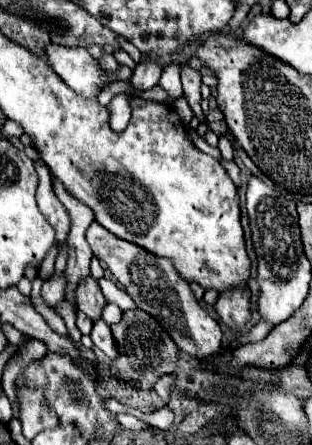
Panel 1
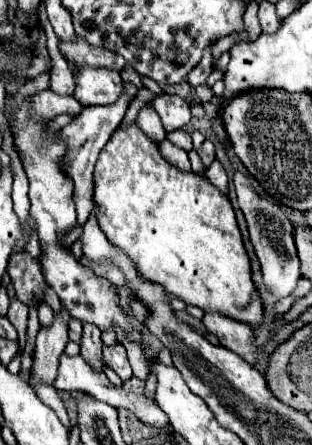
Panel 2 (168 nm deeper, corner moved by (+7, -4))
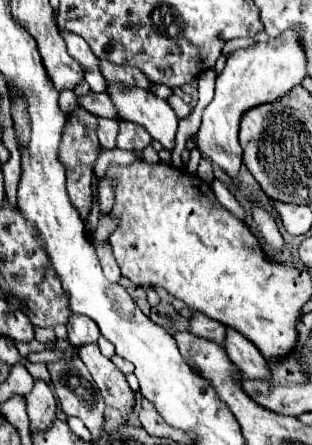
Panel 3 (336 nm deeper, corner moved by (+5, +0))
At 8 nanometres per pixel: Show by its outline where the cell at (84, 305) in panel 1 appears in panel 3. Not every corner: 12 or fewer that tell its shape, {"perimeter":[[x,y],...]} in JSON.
{"perimeter":[[98,344],[78,356],[108,406],[126,418],[134,392],[126,376],[102,356]]}

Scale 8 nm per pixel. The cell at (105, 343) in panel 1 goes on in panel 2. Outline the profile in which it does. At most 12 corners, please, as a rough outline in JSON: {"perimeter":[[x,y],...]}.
{"perimeter":[[102,348],[102,360],[126,382],[132,378],[126,348]]}

